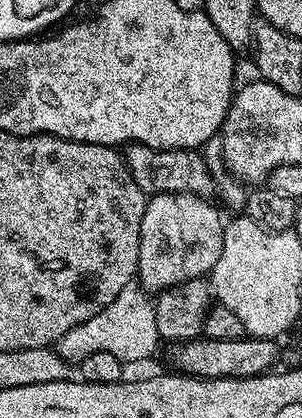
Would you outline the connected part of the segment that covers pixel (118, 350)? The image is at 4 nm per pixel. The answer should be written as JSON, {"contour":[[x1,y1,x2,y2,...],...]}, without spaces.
{"contour":[[132,283,104,307,104,311,96,311,92,319,84,319,80,327,72,327,72,331,67,331,60,335,56,342,56,350,61,359,69,363,77,363,88,359,88,355,96,355,96,351,111,352,112,355,123,361,142,361,148,358,160,345,160,338,156,326,148,323,148,318,152,313,152,301,147,290,141,284]]}

